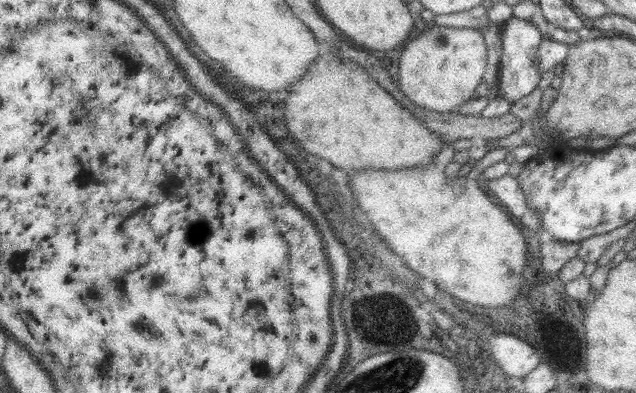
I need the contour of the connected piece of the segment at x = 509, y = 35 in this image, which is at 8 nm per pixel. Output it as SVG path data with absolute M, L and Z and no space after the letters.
M510 17L506 22L502 23L502 46L501 59L498 74L498 84L500 84L500 94L504 100L508 100L508 105L524 96L528 96L530 92L537 88L540 80L540 71L536 65L534 54L542 43L543 29L534 25L531 21L520 20Z

